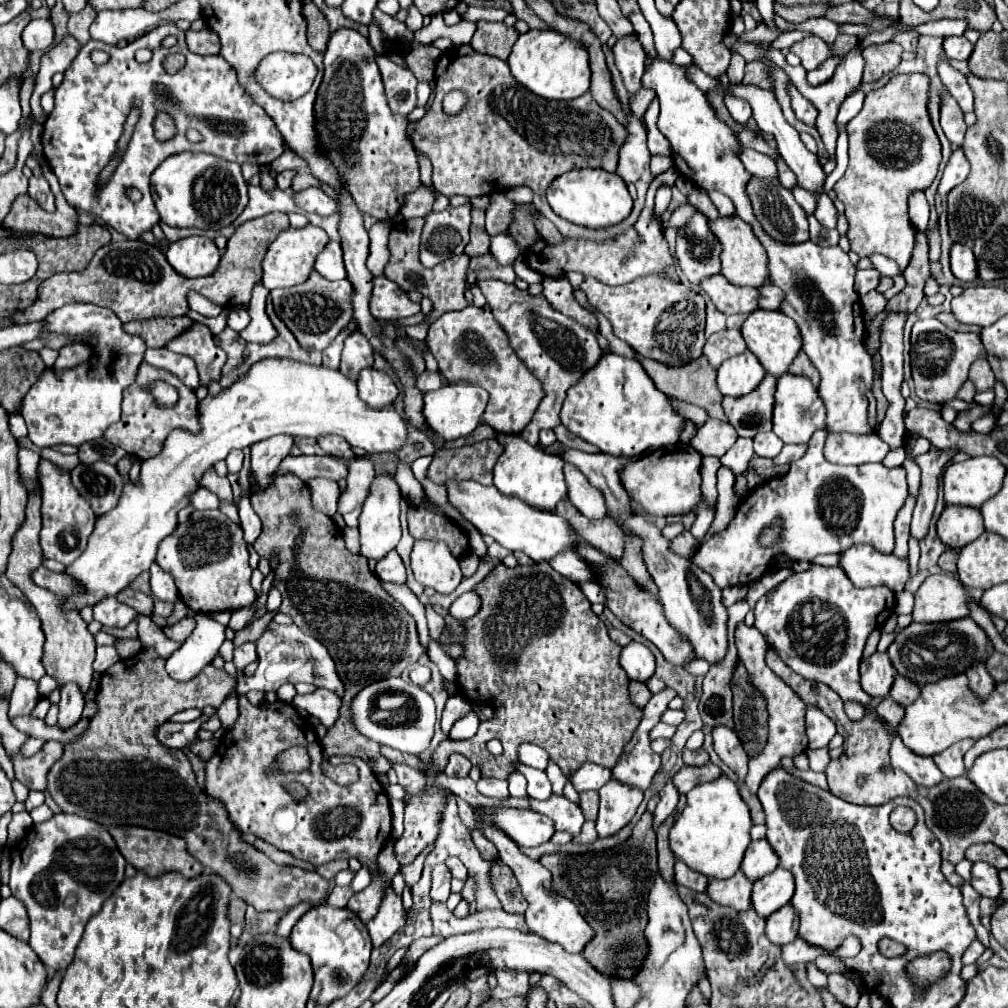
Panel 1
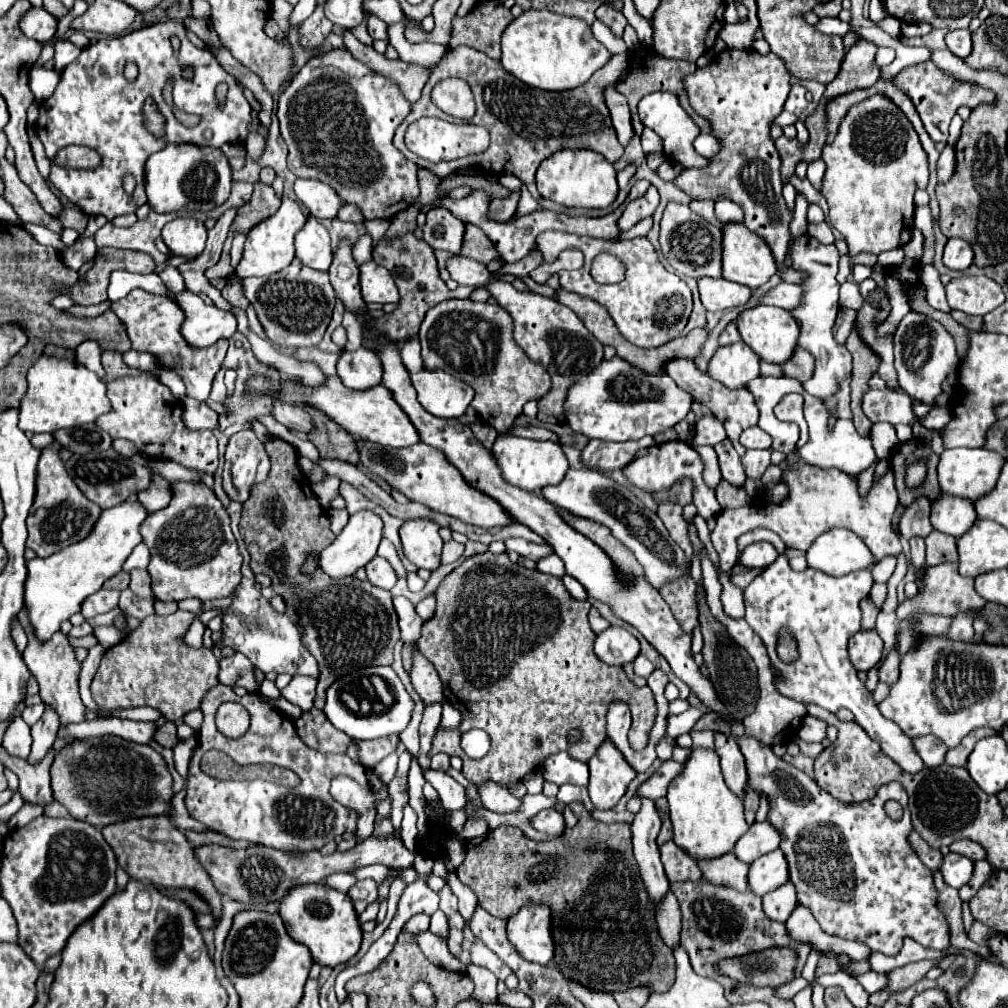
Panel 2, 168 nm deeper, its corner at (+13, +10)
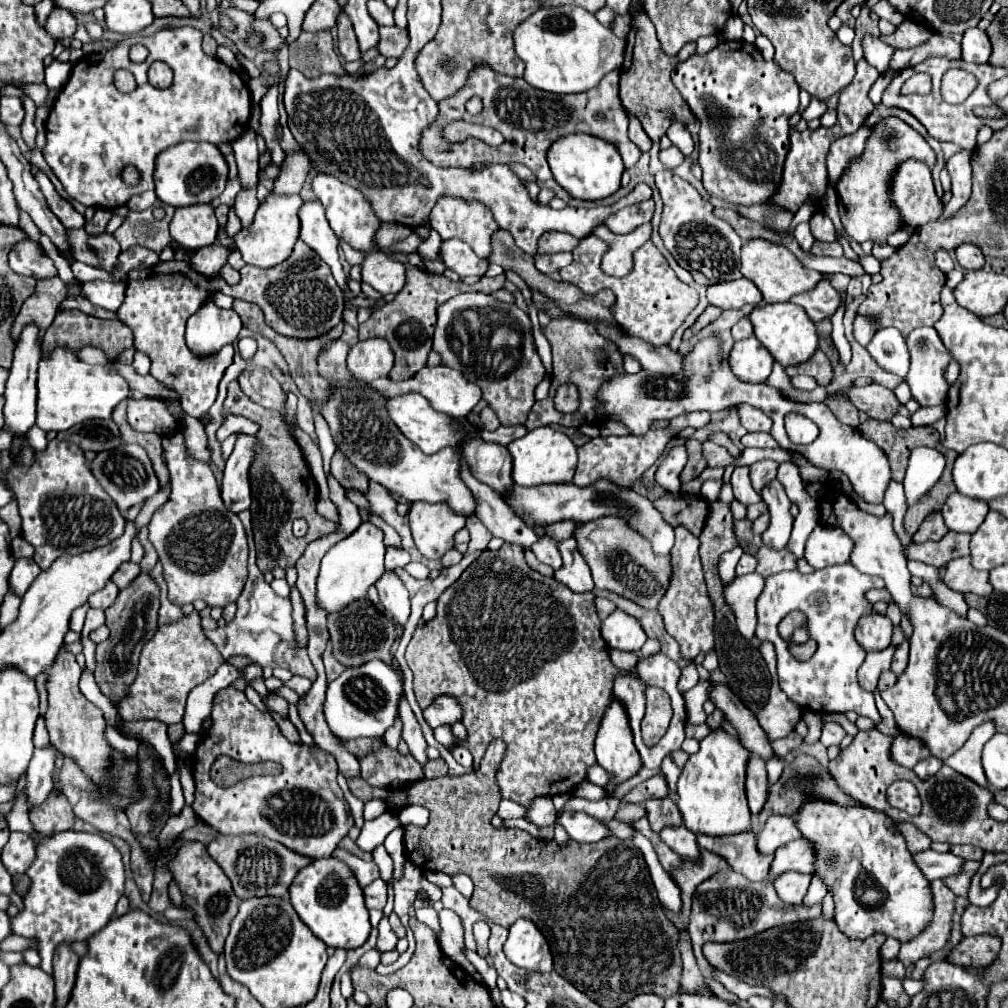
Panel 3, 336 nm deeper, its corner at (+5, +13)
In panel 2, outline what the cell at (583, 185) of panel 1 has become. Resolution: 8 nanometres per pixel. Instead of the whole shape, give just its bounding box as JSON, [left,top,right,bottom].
[537,150,617,208]

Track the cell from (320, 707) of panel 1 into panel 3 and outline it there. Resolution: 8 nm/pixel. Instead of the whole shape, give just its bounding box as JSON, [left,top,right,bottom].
[285,677,311,695]

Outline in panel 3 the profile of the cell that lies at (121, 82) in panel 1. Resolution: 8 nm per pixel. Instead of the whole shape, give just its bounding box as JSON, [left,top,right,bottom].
[43,27,251,209]

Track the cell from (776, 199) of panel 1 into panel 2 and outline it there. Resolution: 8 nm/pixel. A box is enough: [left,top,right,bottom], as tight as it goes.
[673,48,801,284]

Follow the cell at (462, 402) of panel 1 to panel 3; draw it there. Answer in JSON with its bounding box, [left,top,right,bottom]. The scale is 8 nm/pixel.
[368,365,481,417]

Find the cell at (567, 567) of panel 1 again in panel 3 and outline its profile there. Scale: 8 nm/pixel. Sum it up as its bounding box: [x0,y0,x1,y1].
[459,461,537,547]

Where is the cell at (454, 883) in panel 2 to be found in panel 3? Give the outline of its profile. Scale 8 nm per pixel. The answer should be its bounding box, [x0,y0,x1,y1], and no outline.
[473,921,489,957]

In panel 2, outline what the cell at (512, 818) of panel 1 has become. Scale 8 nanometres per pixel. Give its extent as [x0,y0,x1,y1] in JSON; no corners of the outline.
[529,808,565,836]

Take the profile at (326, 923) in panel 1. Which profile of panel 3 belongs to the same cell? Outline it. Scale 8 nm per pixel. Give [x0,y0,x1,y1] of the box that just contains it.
[289,855,371,949]

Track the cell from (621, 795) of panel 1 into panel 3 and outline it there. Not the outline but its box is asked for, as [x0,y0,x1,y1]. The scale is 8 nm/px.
[595,699,643,785]

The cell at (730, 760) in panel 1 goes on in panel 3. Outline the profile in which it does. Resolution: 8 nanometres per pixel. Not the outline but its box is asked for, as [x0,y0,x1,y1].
[747,755,769,815]

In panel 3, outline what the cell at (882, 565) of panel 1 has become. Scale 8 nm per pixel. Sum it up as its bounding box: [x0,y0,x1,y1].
[803,523,851,569]

